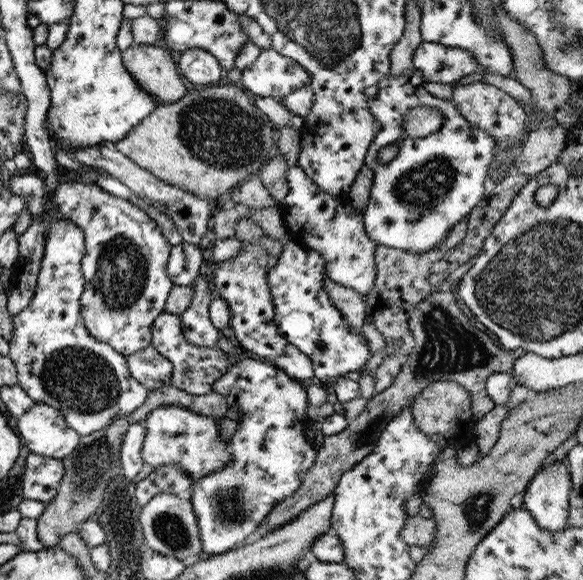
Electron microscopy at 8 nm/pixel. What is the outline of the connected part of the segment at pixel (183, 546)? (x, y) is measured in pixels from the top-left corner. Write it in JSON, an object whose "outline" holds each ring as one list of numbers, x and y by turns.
{"outline":[[155,494,145,506,140,507,138,514,143,541,153,552,185,560,189,556,201,554,201,539,197,529,197,519,189,499,182,499,175,494]]}

